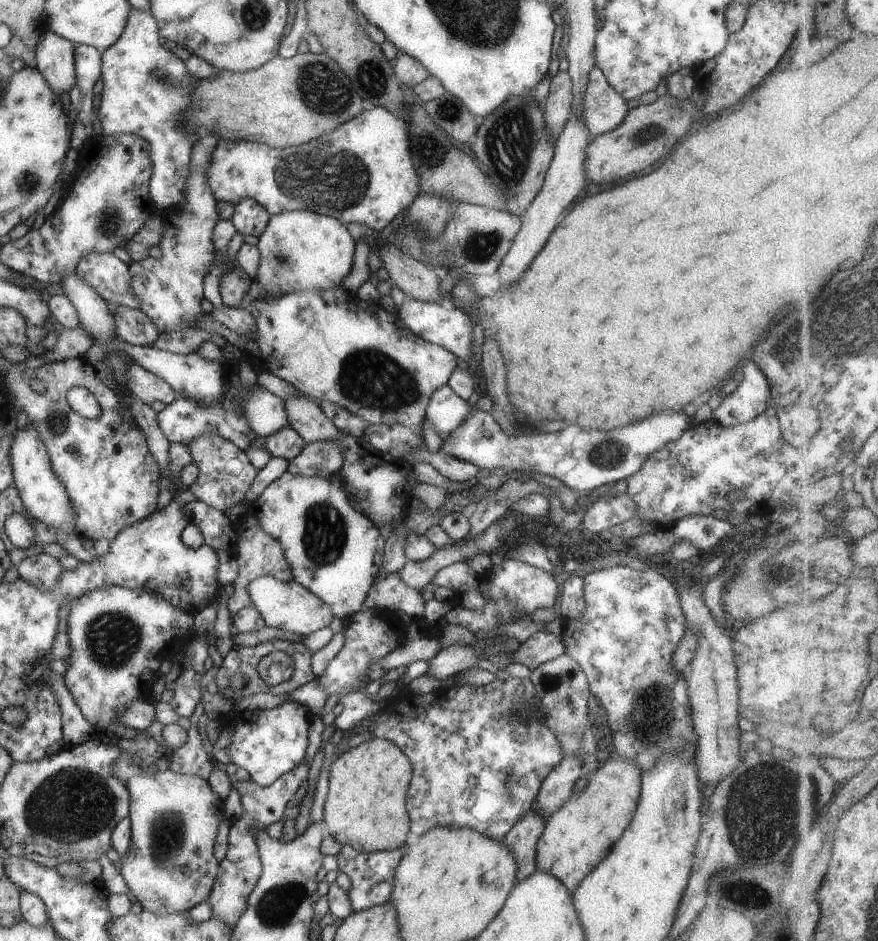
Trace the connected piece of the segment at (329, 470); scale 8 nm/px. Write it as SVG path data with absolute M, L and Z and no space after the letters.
M319 441L306 445L288 460L286 470L292 475L333 478L343 464L338 441Z

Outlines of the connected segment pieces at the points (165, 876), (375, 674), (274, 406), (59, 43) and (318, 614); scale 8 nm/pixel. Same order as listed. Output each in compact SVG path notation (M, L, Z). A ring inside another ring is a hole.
M165 769L150 775L141 773L139 775L130 776L124 784L128 790L128 819L130 820L130 843L127 852L121 855L122 864L120 876L128 890L135 896L136 900L141 904L143 910L155 912L155 916L162 917L170 913L186 914L187 911L197 903L203 902L208 897L209 891L213 886L215 875L218 867L218 860L214 857L214 844L219 821L223 815L223 801L211 790L209 783L205 777L197 775L179 775L172 770Z
M421 636L416 639L407 639L402 646L396 646L391 652L370 662L367 665L366 678L369 681L375 680L391 668L408 665L415 660L429 660L439 652L440 648L435 638Z
M261 385L250 392L248 399L239 404L239 408L256 434L257 441L288 426L284 402Z
M45 30L39 35L36 44L35 68L47 81L51 90L59 96L60 92L70 92L74 86L74 44Z
M263 575L246 586L250 604L257 609L267 627L295 632L306 637L321 627L327 627L333 618L331 609L306 588L295 581L281 582L275 577Z

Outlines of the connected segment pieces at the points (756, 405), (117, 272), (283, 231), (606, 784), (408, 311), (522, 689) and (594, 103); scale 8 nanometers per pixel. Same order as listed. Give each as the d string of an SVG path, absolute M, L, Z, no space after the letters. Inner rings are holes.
M745 359L739 369L743 378L712 410L711 420L724 427L747 422L772 405L770 386L761 369L749 359Z
M86 253L81 258L76 264L76 274L83 279L83 282L90 284L99 297L111 304L121 305L125 302L127 305L135 305L137 298L130 286L131 276L127 264L111 253Z
M305 209L277 213L269 217L258 236L260 259L253 281L268 292L263 299L307 289L337 289L342 276L353 266L354 243L346 225L333 217Z
M613 752L612 755L613 758L605 759L601 768L589 778L582 792L571 796L551 816L548 816L535 847L534 867L536 870L554 876L563 884L570 895L577 888L579 882L610 851L612 844L627 828L637 806L640 793L640 774L642 772L631 760L625 759L624 756L619 755L617 752Z
M407 298L399 307L397 315L413 334L420 336L423 340L446 348L461 360L473 359L473 351L471 351L472 322L461 309L455 306L446 308L439 303L428 303Z
M507 676L501 681L481 686L461 684L424 695L414 695L402 689L383 702L372 723L348 738L342 752L370 738L387 739L409 759L412 779L404 803L410 820L411 838L423 834L431 827L465 827L494 841L501 841L507 831L523 818L523 814L534 808L542 780L563 757L548 719L537 715L516 715L512 711L516 701L530 703L535 709L540 708L539 697L528 678Z
M591 67L591 70L588 72L587 84L579 110L585 128L593 137L603 134L619 126L627 111L625 99L619 96L619 93L615 92L614 88L611 88L611 85L606 81L605 76L603 76L603 73L597 67Z

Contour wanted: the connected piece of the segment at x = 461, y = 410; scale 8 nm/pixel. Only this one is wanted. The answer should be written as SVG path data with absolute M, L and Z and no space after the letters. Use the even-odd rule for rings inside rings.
M445 383L429 397L424 412L425 420L434 426L435 432L441 440L446 439L449 433L467 416L470 401L457 396L453 389Z

